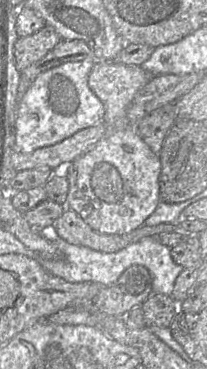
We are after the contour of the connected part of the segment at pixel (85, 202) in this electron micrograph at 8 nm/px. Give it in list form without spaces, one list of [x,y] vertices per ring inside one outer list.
[[[96,60],[88,76],[89,88],[101,100],[105,113],[102,122],[106,133],[95,145],[72,163],[64,166],[69,190],[66,209],[75,211],[94,231],[101,234],[125,235],[144,225],[160,202],[159,175],[161,162],[136,131],[136,124],[130,123],[126,110],[136,93],[153,75],[139,65],[128,65],[117,61]]]

